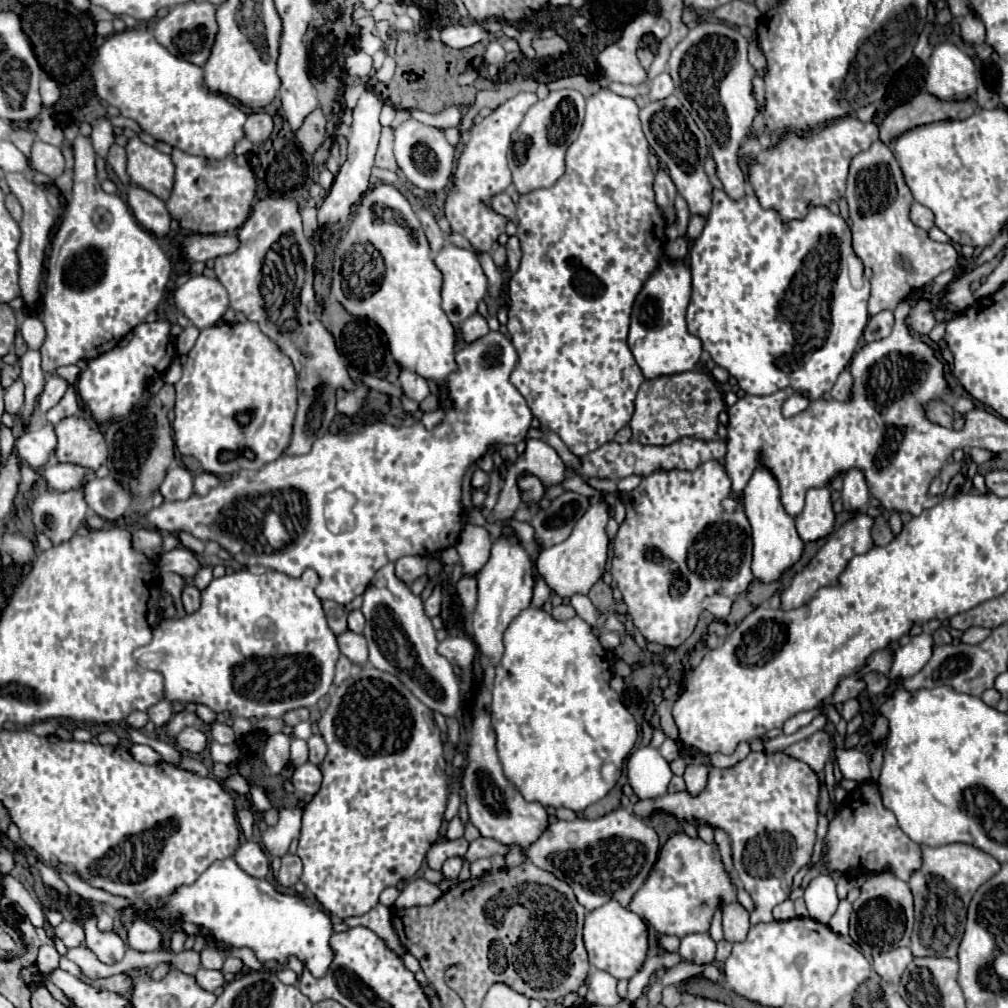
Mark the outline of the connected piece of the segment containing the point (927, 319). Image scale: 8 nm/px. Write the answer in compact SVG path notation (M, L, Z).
M919 299L913 307L911 313L905 319L907 327L911 327L917 335L929 335L929 331L937 325L935 319L935 309L929 299Z

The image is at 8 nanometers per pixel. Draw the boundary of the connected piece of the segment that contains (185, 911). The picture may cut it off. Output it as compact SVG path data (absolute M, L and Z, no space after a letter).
M233 857L213 861L195 883L179 887L165 901L159 919L175 925L177 915L187 923L205 927L221 945L253 949L259 961L277 961L285 965L287 957L295 955L301 963L307 963L315 977L323 977L333 961L333 951L329 947L329 937L333 933L329 915L323 909L307 905L299 895L277 891L267 879L247 875Z

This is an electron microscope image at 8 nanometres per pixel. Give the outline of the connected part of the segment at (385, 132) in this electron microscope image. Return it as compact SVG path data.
M391 127L381 129L379 149L377 149L377 155L375 155L375 167L397 171L397 161L393 157L393 129Z

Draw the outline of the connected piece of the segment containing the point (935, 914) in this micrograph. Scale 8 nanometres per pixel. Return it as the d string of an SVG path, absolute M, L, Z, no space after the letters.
M965 843L921 847L921 867L911 873L909 887L915 899L915 929L911 937L913 957L953 957L965 933L967 907L973 893L999 871L999 861Z

